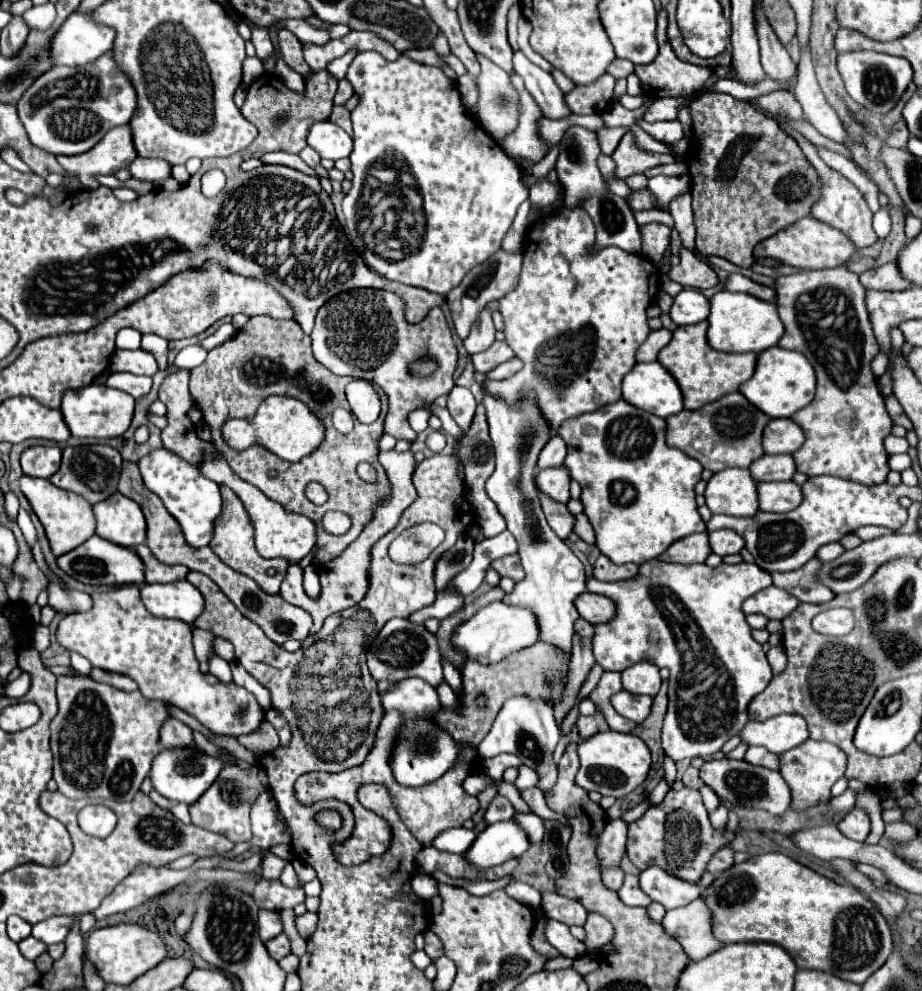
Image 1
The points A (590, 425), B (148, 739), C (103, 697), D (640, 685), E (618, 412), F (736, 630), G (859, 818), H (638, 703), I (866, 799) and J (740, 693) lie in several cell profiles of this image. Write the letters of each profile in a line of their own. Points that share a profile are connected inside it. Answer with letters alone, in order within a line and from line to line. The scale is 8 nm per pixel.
A E
B C
D
F J
G
H
I

